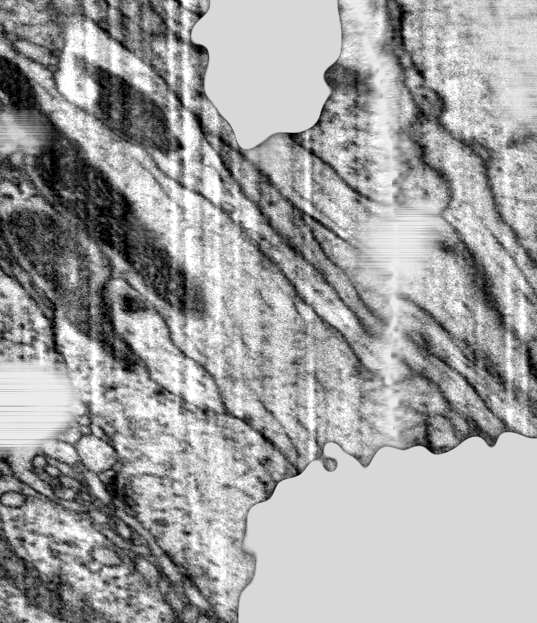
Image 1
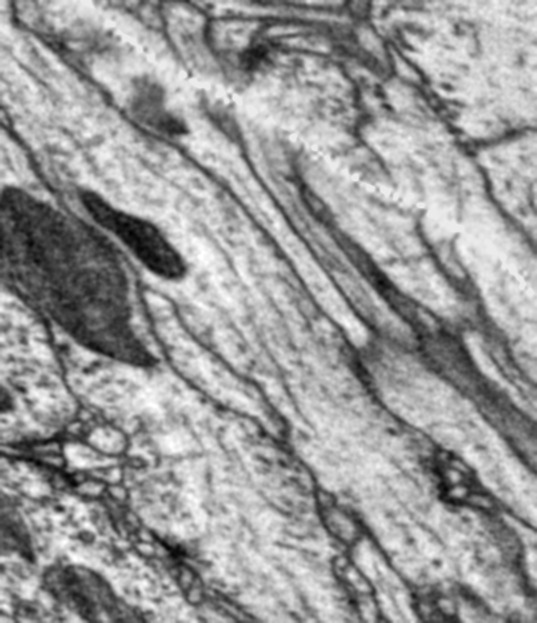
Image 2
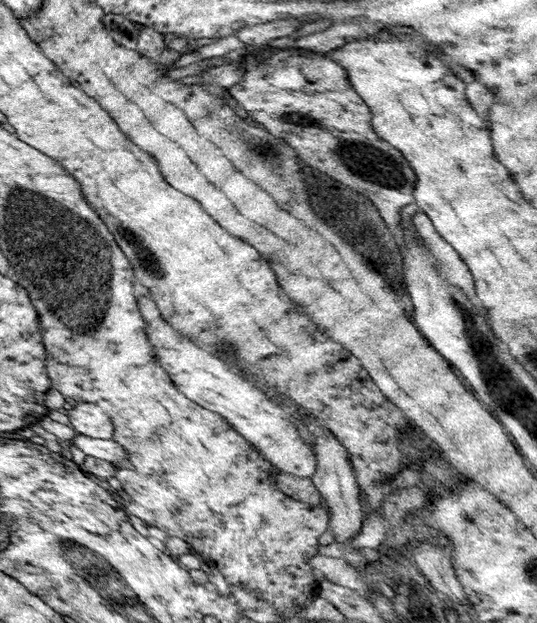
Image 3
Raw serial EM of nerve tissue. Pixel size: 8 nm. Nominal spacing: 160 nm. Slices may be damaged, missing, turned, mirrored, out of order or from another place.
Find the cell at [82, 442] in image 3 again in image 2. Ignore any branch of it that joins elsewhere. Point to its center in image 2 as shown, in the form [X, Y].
[77, 457]

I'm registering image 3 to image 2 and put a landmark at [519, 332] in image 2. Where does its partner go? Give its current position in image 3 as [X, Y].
[499, 308]

